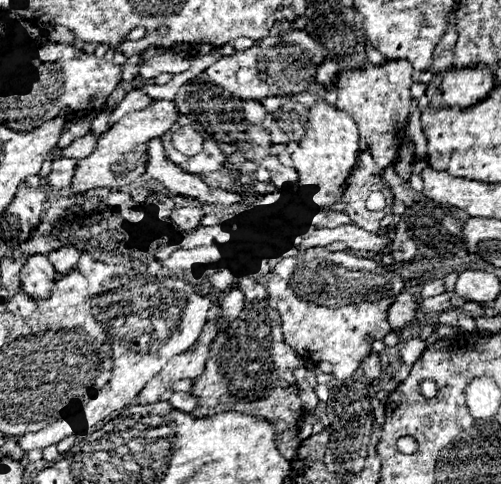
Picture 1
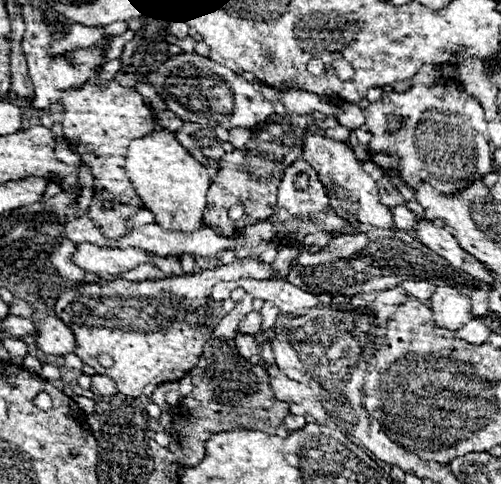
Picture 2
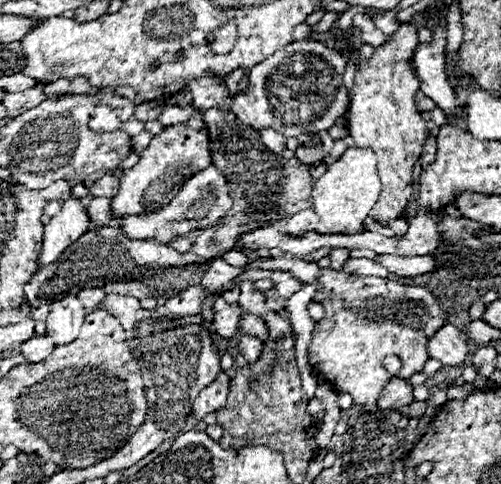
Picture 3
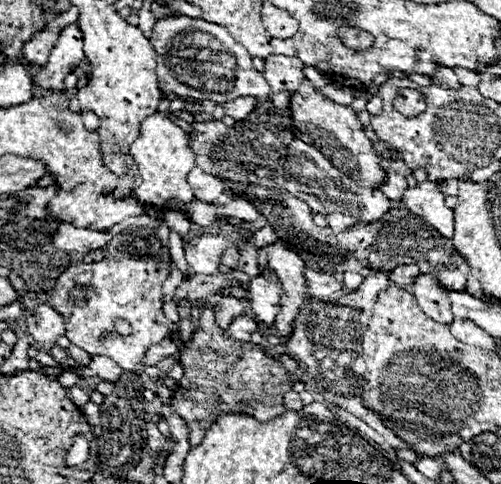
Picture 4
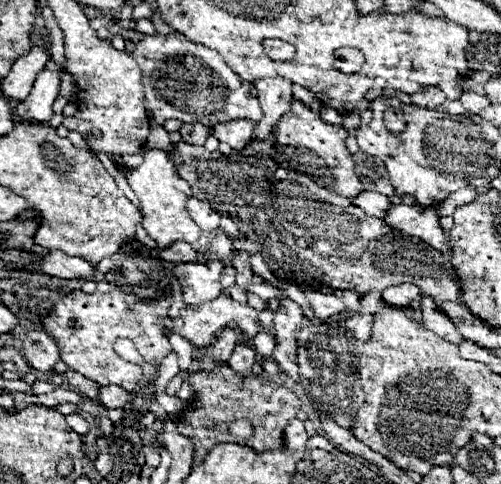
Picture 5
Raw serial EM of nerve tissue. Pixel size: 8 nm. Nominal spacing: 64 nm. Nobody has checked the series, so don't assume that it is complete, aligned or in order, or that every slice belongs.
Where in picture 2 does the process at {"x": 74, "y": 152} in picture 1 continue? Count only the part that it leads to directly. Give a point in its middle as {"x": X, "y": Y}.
{"x": 389, "y": 196}

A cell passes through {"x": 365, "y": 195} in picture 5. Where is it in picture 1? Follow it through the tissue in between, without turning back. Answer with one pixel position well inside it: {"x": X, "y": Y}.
{"x": 61, "y": 170}

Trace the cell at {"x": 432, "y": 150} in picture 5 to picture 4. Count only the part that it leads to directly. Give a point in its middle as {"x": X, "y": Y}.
{"x": 463, "y": 132}

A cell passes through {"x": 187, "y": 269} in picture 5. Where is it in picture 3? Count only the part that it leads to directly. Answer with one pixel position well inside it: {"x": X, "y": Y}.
{"x": 287, "y": 286}

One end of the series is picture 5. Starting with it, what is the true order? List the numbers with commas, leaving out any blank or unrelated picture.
5, 4, 3, 2, 1

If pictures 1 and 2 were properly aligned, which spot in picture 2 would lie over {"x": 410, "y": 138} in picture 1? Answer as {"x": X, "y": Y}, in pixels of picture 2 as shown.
{"x": 65, "y": 151}

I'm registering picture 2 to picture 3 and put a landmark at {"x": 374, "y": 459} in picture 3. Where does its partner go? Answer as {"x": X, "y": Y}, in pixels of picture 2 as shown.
{"x": 123, "y": 442}

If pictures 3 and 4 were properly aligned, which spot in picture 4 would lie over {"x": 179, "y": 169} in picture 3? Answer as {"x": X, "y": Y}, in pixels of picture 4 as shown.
{"x": 330, "y": 143}

